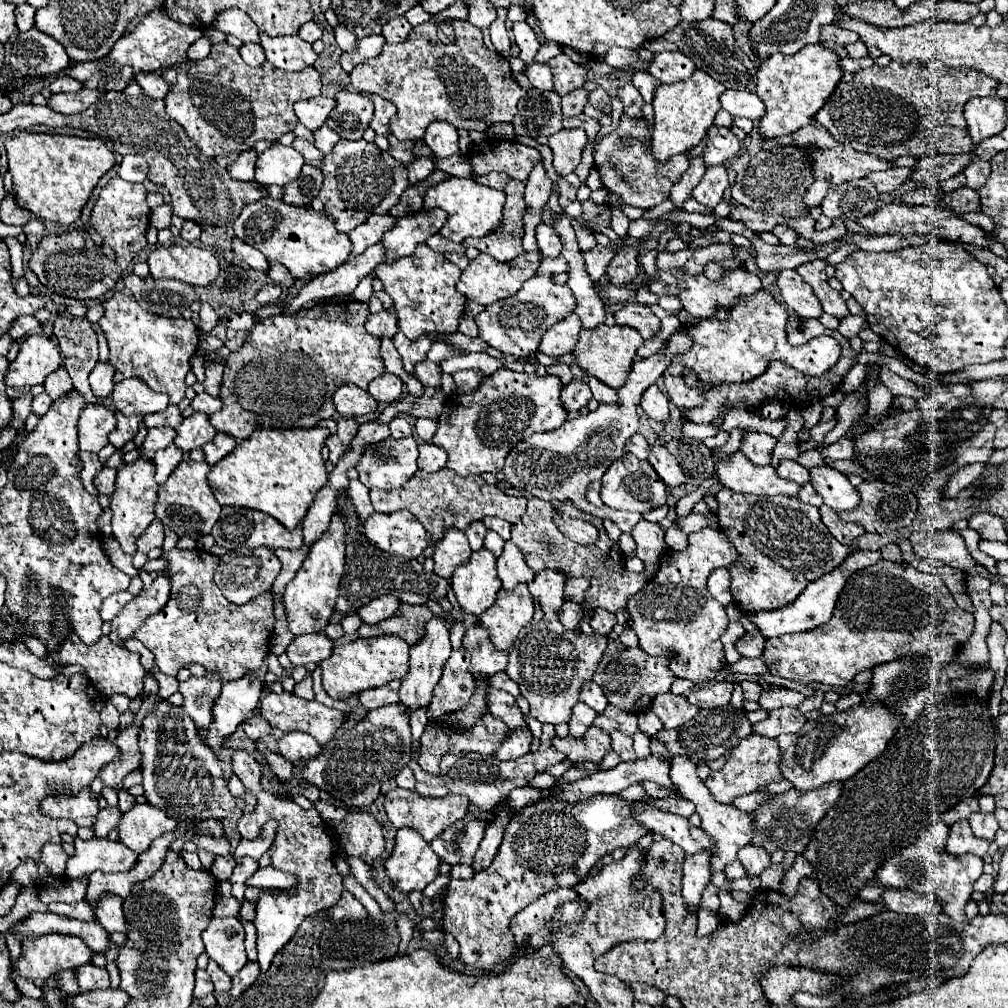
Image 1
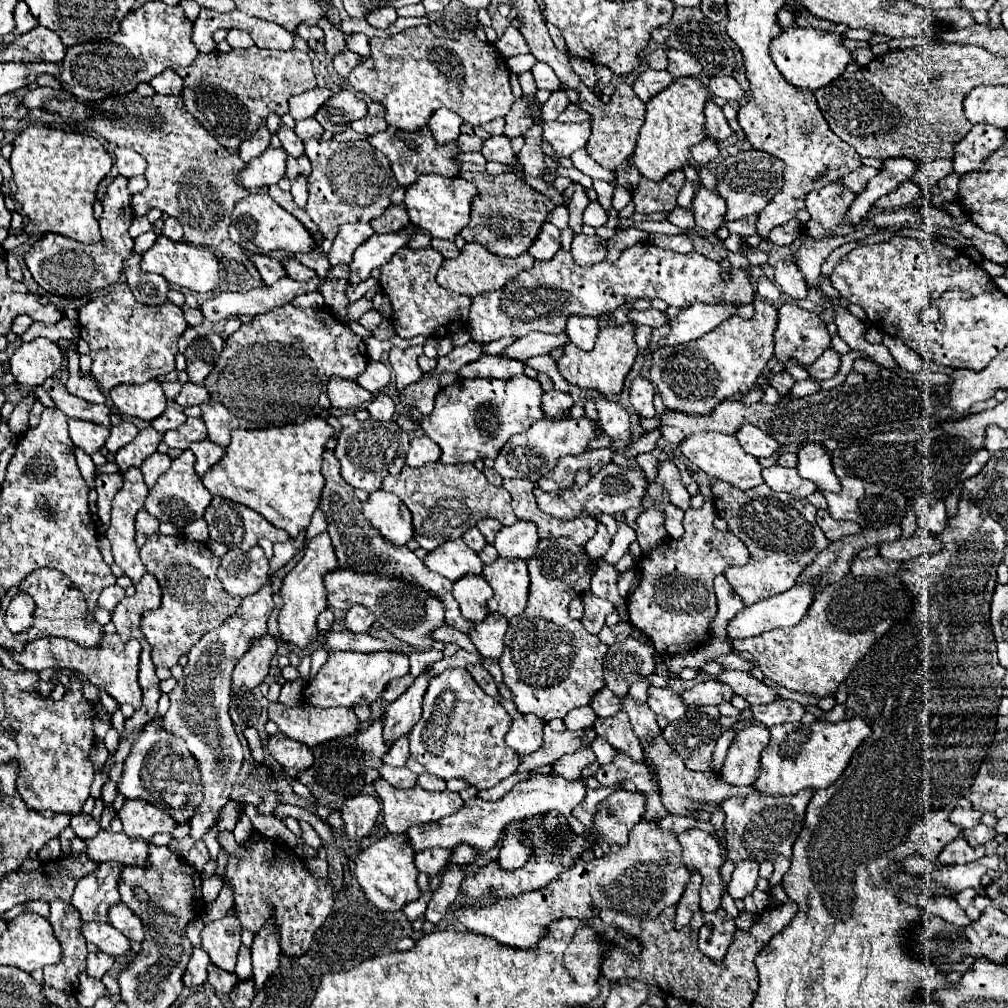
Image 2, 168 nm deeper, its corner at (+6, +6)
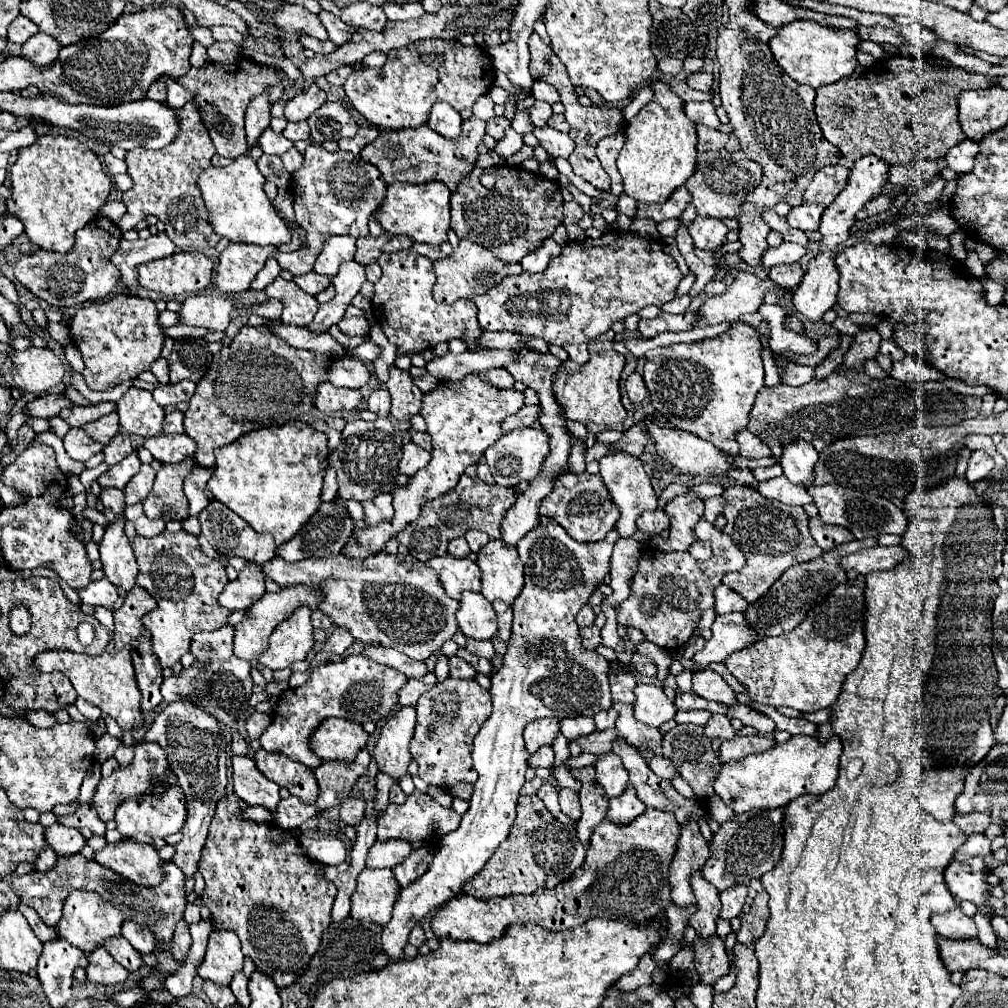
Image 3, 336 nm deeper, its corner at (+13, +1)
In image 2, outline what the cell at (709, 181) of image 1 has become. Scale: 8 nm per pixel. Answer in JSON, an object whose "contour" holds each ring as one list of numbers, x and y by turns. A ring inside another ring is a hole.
{"contour":[[700,186,694,194,692,212,696,218,696,226,700,226,708,232,716,232,724,222,726,202,720,196,716,196,714,192,710,192,708,188]]}

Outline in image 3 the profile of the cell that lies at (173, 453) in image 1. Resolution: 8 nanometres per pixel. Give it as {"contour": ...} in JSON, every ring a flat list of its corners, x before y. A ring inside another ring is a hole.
{"contour":[[141,465,141,471,129,481,129,485,123,491,125,503,135,505,139,501,145,501,145,497,149,495,153,487,153,479,155,479,155,471,151,469,151,465]]}

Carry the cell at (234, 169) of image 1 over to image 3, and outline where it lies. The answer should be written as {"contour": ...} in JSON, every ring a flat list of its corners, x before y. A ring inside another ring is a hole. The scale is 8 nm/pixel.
{"contour":[[267,93,257,95,255,99,251,99,247,113,245,113,245,131,247,131,247,143,253,145,259,139,259,133,263,133,263,129,269,127,271,121,271,101,267,97]]}

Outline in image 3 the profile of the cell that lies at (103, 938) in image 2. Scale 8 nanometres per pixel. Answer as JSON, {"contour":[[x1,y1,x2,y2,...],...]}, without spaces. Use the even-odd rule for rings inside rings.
{"contour":[[111,937,111,941,105,941,103,947,111,953,111,957,113,957,117,963,121,963,121,965,123,965,125,969,129,969,129,971,137,971,137,969,143,967,141,953,135,951,135,949,129,945,127,939,123,939,123,937]]}

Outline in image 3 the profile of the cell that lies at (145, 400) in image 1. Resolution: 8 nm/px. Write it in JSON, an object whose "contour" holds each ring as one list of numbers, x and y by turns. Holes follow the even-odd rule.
{"contour":[[131,387,119,399,117,413,121,427,129,435,141,435,141,437,159,435,165,419,165,409,155,403,153,395,137,387]]}

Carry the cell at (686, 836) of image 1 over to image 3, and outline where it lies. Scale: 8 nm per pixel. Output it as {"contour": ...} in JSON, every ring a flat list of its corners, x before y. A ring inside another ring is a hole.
{"contour":[[697,873,695,877,691,877,691,887,693,893,697,897,697,911,691,915,689,925,695,929,695,933,703,939,709,939,715,935,715,921,719,915,719,893,715,891,715,887,707,881,703,881,703,877]]}

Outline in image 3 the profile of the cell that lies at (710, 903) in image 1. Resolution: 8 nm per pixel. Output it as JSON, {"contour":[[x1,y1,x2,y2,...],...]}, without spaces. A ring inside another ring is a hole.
{"contour":[[715,935,711,941,695,939,695,969,703,983,711,985,729,973,729,957,725,953,725,943]]}

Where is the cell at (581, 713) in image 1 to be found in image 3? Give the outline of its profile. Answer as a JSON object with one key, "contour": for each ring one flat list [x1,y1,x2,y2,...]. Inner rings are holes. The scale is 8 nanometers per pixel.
{"contour":[[573,717,573,719,563,719,561,721,561,733,569,741,585,737,585,735,591,735,593,731,595,731,593,717]]}

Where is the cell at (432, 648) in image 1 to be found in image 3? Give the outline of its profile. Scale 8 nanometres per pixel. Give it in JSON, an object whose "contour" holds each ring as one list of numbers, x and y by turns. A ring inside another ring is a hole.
{"contour":[[401,707,381,729,375,745,375,761,379,771,387,773,395,783,407,775,411,763,409,743,415,729,415,707]]}

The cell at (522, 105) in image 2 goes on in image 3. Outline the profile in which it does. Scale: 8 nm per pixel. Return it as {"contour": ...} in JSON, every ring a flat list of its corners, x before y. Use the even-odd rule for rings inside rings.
{"contour":[[493,117,491,121,487,121,487,129,485,129,485,133,499,141,499,139,503,137,503,133,505,133,507,125,509,125,509,121,507,121,505,117]]}

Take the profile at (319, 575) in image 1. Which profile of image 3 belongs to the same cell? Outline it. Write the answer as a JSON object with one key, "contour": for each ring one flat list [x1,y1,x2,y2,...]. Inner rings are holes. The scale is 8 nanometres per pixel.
{"contour":[[299,607,287,621,273,629,269,647,263,651,263,655,259,655,257,661,271,671,285,669,295,661,303,661,313,645,311,611,307,607]]}

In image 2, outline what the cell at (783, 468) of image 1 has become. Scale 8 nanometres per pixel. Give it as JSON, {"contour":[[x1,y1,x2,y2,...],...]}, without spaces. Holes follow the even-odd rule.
{"contour":[[770,466,762,470,764,482,776,490,776,492,788,492,796,498,804,498,816,490,816,486,810,480,804,480,798,476,796,468,784,468,784,466]]}

